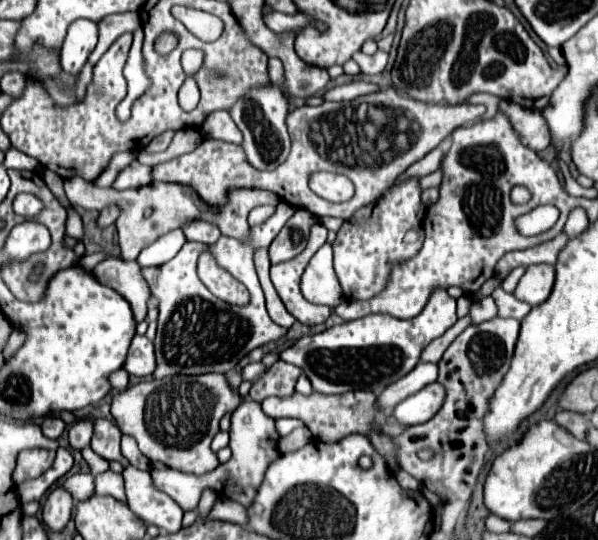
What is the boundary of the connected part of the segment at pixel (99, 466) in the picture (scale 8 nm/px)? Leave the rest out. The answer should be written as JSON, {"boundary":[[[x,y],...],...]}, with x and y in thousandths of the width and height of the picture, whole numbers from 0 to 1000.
{"boundary":[[[140,828],[140,831],[137,831],[137,846],[144,850],[144,857],[151,861],[151,872],[154,872],[157,880],[167,880],[167,876],[174,876],[174,872],[184,869],[181,854],[171,850],[167,843],[161,843],[151,828]]]}

